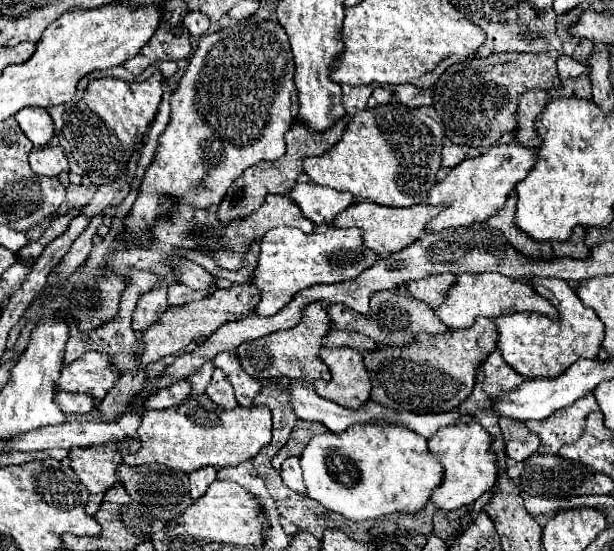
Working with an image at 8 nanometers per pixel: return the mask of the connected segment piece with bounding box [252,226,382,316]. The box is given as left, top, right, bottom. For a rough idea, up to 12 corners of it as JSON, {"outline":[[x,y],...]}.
{"outline":[[278,226],[260,240],[256,314],[300,290],[358,278],[382,256],[358,228],[304,234]]}

